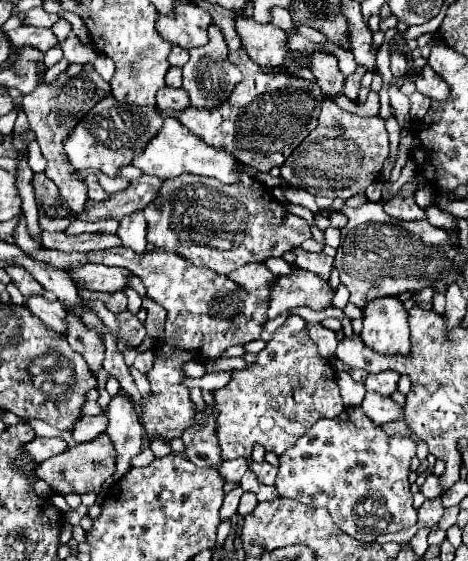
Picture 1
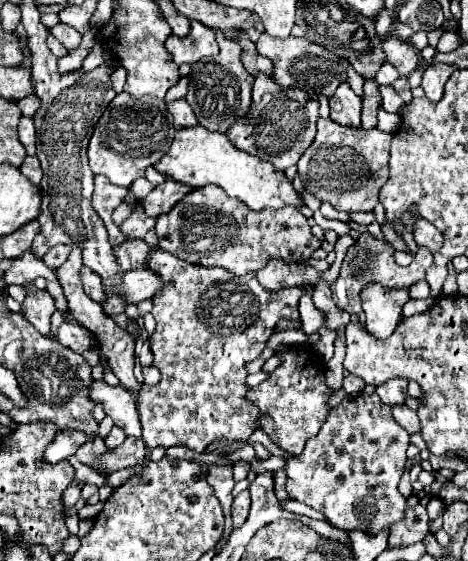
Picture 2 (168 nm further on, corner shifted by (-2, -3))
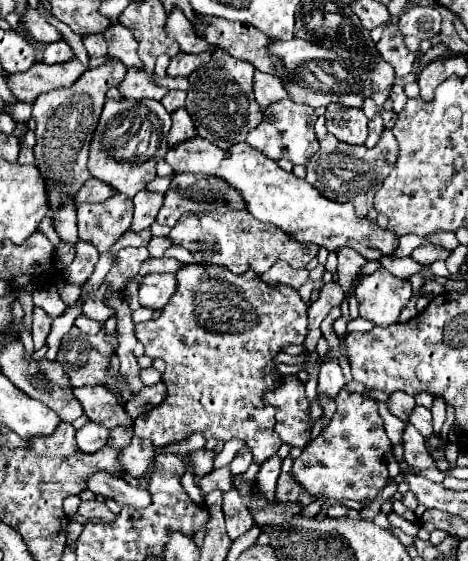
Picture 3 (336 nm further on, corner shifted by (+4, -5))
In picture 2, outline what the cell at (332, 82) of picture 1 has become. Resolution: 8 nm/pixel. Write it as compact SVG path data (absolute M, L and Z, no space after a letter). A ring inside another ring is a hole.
M343 81L335 95L329 99L329 109L331 109L331 119L341 123L341 125L351 125L359 127L361 125L361 97L353 93L347 81Z

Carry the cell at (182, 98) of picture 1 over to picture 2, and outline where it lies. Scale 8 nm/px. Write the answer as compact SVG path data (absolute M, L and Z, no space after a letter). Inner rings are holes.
M175 99L175 101L167 103L167 111L173 115L175 129L197 125L197 117L195 117L195 113L191 111L191 107L185 99Z

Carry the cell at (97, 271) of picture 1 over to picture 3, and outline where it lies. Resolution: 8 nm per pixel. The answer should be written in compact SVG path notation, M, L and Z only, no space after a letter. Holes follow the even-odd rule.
M145 275L141 287L139 287L139 303L149 309L163 309L173 293L177 291L177 279L175 275Z

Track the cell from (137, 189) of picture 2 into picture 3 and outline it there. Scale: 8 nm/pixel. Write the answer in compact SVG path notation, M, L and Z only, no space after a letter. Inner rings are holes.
M171 173L169 177L155 177L149 185L147 185L147 189L151 189L151 191L157 191L157 193L165 193L167 189L169 189L169 183L171 183L171 179L175 177L175 173Z

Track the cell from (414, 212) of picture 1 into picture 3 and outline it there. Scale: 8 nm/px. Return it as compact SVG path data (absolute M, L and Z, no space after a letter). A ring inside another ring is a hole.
M425 245L425 247L415 249L411 257L413 257L417 263L421 263L421 265L431 265L431 263L435 263L435 261L439 261L439 259L445 261L445 259L449 257L449 253L451 253L451 251L439 251L437 245Z

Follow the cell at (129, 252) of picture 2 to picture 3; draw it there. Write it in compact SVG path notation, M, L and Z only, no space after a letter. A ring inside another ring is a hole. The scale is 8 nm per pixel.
M147 259L143 265L141 265L141 275L149 275L149 273L177 273L177 269L181 269L181 261L177 259Z

